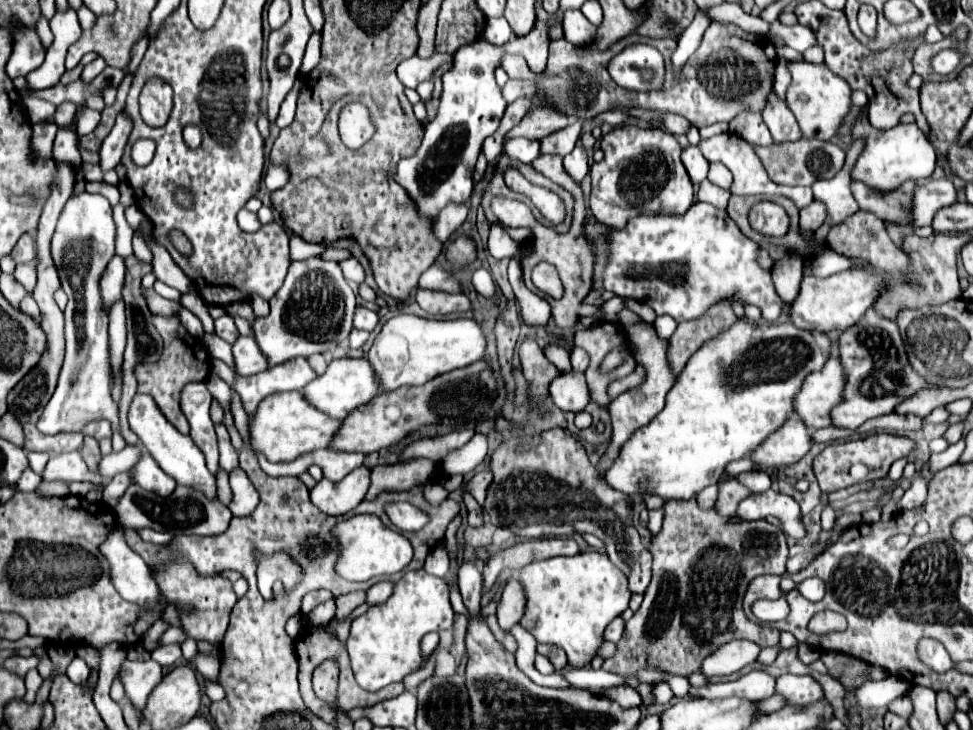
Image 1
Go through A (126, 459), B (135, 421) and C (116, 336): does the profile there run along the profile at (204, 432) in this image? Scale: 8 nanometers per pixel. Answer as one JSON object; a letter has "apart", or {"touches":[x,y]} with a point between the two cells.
{"A":"apart","B":{"touches":[203,454]},"C":"apart"}

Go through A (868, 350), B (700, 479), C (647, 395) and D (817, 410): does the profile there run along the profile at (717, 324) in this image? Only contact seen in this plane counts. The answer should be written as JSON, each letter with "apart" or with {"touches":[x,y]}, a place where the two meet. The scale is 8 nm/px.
{"A":"apart","B":{"touches":[704,345]},"C":{"touches":[667,360]},"D":"apart"}

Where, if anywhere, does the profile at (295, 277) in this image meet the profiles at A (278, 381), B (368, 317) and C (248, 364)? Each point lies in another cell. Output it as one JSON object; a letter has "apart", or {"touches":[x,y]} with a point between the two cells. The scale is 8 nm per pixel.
{"A":{"touches":[287,360]},"B":{"touches":[354,313]},"C":{"touches":[260,351]}}

